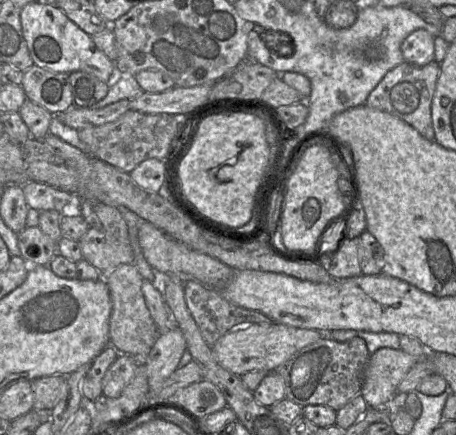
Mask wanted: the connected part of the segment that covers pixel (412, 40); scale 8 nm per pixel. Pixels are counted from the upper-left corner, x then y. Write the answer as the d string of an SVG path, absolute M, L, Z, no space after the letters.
M417 29L406 37L401 44L404 62L425 66L435 61L435 37L424 29Z

